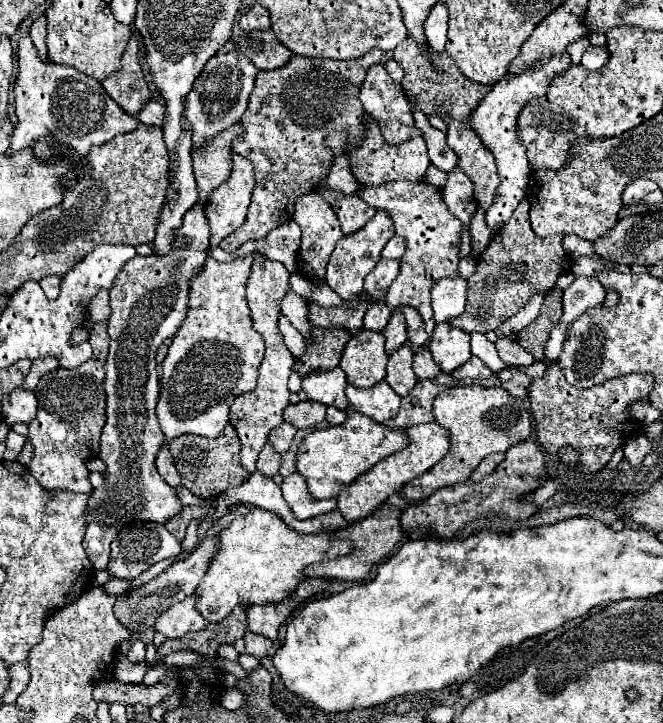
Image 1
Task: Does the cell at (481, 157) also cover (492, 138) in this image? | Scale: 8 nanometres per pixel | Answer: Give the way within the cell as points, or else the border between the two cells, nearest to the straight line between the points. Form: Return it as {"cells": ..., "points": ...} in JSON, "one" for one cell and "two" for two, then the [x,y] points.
{"cells":"two","points":[[469,120],[471,128],[477,131],[481,142],[493,152],[498,177],[500,177],[493,203],[487,209]]}

